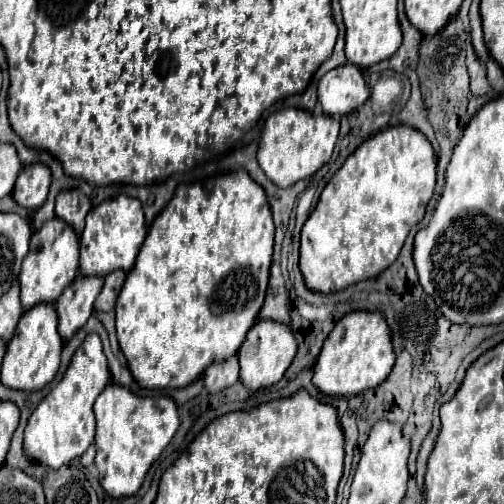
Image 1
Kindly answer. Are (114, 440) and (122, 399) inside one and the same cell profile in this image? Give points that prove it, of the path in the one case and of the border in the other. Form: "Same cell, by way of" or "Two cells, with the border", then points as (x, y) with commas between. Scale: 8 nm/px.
Same cell, by way of (115, 439)

